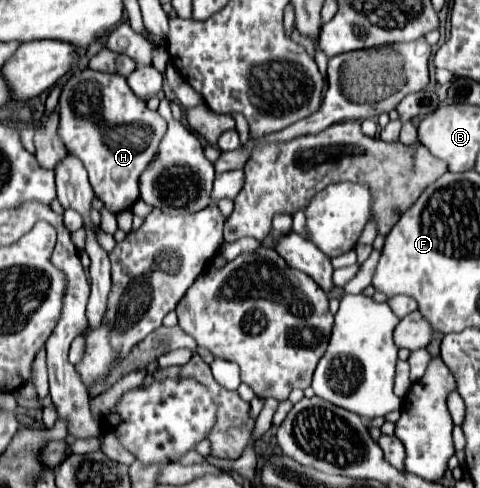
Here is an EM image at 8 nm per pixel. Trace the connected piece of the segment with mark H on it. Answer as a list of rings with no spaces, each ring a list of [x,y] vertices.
[[[85,68],[73,74],[61,90],[57,134],[67,152],[81,160],[89,172],[95,196],[111,212],[127,210],[137,202],[139,174],[153,160],[165,130],[167,124],[163,118],[151,112],[143,100],[135,98],[127,80],[119,74],[103,74]]]

